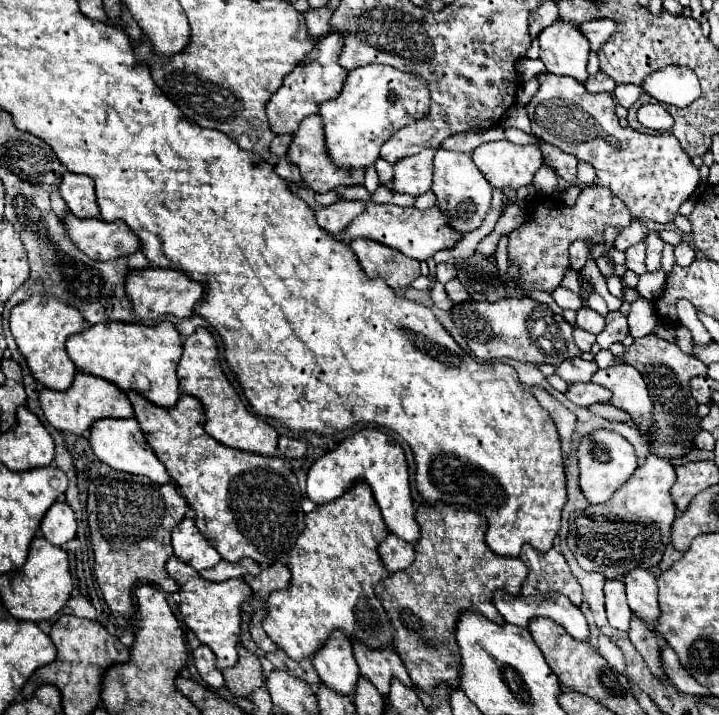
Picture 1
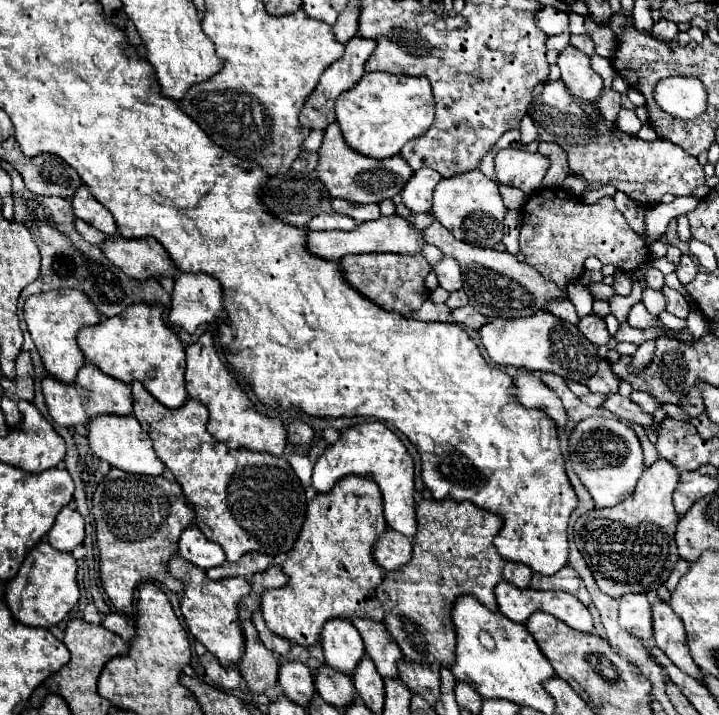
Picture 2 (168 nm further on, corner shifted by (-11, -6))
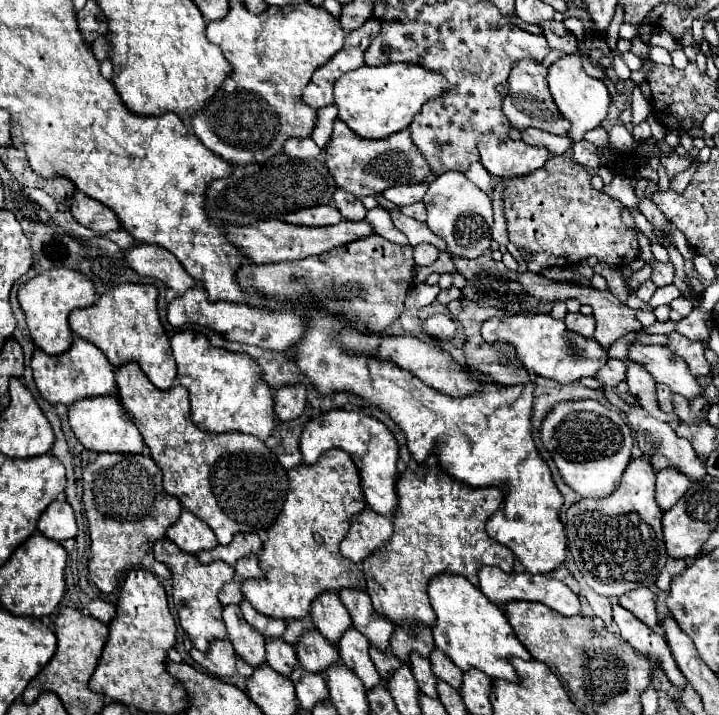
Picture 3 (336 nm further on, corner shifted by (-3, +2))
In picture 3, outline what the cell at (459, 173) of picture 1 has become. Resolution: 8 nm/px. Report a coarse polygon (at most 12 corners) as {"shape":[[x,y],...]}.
{"shape":[[464,173],[438,175],[428,227],[458,257],[492,241],[492,201]]}

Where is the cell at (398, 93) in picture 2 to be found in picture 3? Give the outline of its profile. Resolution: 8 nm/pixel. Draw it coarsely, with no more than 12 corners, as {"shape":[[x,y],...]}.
{"shape":[[416,63],[362,65],[334,83],[358,137],[406,129],[444,77]]}

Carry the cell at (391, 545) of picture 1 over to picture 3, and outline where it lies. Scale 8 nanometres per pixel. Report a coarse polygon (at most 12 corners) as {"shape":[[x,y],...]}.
{"shape":[[370,509],[352,519],[340,553],[354,563],[382,549],[394,533]]}

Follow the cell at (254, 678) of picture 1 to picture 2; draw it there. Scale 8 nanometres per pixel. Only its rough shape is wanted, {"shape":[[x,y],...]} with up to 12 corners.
{"shape":[[242,619],[240,673],[252,693],[278,679],[278,659]]}

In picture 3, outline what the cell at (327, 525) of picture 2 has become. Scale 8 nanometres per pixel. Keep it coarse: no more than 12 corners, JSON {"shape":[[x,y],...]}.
{"shape":[[348,453],[290,471],[280,521],[242,585],[274,619],[364,589],[340,555],[368,505]]}

